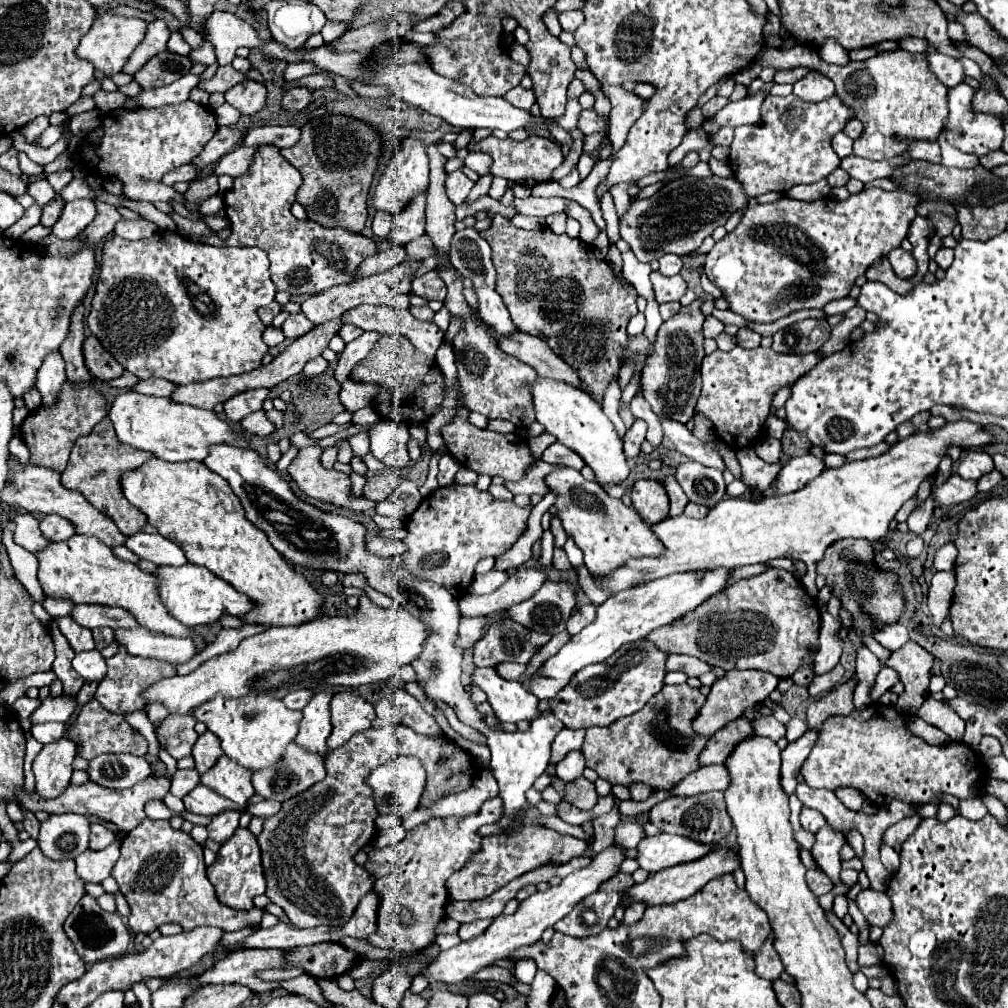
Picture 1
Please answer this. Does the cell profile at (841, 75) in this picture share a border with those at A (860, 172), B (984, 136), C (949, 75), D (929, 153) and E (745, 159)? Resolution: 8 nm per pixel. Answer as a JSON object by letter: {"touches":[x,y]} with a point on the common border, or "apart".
{"A":{"touches":[878,160]},"B":{"touches":[947,107]},"C":{"touches":[933,73]},"D":{"touches":[918,140]},"E":{"touches":[845,105]}}

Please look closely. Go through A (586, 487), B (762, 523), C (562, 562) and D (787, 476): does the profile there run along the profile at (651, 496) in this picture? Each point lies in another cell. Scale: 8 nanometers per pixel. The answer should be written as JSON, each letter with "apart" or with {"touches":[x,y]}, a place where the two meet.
{"A":{"touches":[640,516]},"B":{"touches":[660,521]},"C":"apart","D":"apart"}

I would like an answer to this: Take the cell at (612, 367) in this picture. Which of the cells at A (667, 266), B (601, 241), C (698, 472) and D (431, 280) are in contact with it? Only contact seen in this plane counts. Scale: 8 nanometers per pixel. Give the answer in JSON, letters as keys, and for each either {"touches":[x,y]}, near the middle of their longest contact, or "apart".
{"A":"apart","B":{"touches":[595,254]},"C":"apart","D":"apart"}

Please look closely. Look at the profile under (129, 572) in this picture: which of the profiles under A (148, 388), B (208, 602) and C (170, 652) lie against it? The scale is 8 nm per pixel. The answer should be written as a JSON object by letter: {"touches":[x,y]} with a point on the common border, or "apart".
{"A":"apart","B":{"touches":[164,605]},"C":{"touches":[173,635]}}

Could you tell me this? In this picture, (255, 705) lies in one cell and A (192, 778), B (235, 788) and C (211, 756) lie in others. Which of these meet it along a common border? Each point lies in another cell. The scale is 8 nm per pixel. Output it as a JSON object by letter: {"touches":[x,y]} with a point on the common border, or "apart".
{"A":"apart","B":{"touches":[238,763]},"C":{"touches":[218,739]}}

